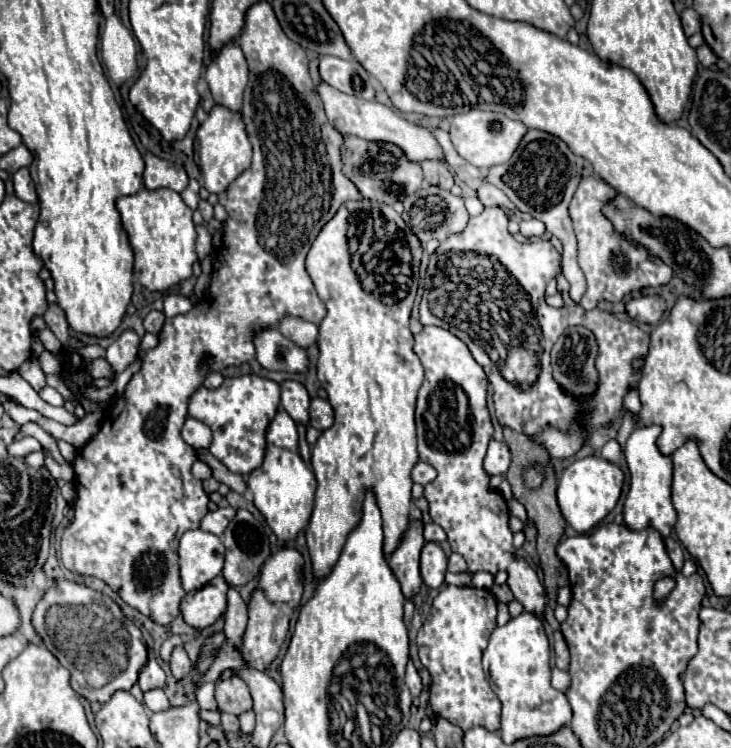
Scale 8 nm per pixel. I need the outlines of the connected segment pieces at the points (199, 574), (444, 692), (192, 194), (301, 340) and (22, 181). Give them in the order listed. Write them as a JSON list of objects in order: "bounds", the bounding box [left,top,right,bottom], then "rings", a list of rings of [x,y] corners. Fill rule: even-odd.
[{"bounds":[179,530,225,592],"rings":[[[189,530],[181,536],[179,542],[179,564],[181,564],[181,582],[185,592],[203,588],[209,580],[221,574],[225,558],[225,546],[219,536]]]},{"bounds":[417,584,501,732],"rings":[[[445,584],[433,600],[431,612],[417,634],[421,664],[431,674],[431,712],[459,726],[463,732],[475,726],[491,732],[499,730],[501,702],[481,670],[481,654],[487,648],[489,636],[495,626],[497,600],[489,590]]]},{"bounds":[181,182,199,208],"rings":[[[189,182],[187,188],[181,192],[181,198],[185,200],[185,204],[189,208],[197,208],[197,202],[199,202],[199,182]]]},{"bounds":[279,316,317,350],"rings":[[[291,316],[283,318],[279,324],[279,332],[305,350],[317,342],[317,326],[301,318],[291,318]]]},{"bounds":[13,168,37,204],"rings":[[[21,168],[13,174],[13,184],[15,184],[15,194],[29,202],[29,204],[37,204],[37,192],[35,192],[35,184],[29,176],[29,168]]]}]

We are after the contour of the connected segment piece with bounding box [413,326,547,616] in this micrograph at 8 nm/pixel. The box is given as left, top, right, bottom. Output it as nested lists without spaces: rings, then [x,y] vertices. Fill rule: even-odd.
[[[423,326],[415,336],[415,354],[425,368],[425,380],[417,396],[417,440],[419,460],[437,470],[437,478],[425,486],[429,514],[447,532],[451,550],[461,554],[469,572],[509,572],[509,588],[527,612],[543,616],[547,602],[543,584],[525,560],[513,560],[513,532],[503,496],[489,490],[489,476],[483,472],[483,458],[493,434],[487,412],[487,378],[473,360],[465,342],[439,326]]]

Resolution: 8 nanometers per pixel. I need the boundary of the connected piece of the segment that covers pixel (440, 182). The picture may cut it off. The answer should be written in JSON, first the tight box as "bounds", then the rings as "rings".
{"bounds":[421,160,455,190],"rings":[[[425,160],[421,162],[423,166],[423,172],[425,172],[425,180],[429,184],[435,184],[435,186],[441,186],[445,190],[451,190],[451,186],[455,184],[455,178],[449,170],[449,166],[441,160]]]}

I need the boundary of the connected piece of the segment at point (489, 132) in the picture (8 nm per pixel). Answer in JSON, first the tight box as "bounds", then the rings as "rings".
{"bounds":[449,110,527,168],"rings":[[[469,110],[465,114],[453,116],[449,128],[449,136],[457,154],[477,168],[491,168],[497,164],[505,164],[517,150],[517,144],[521,142],[525,132],[527,132],[525,124],[513,122],[505,114],[483,110]]]}

